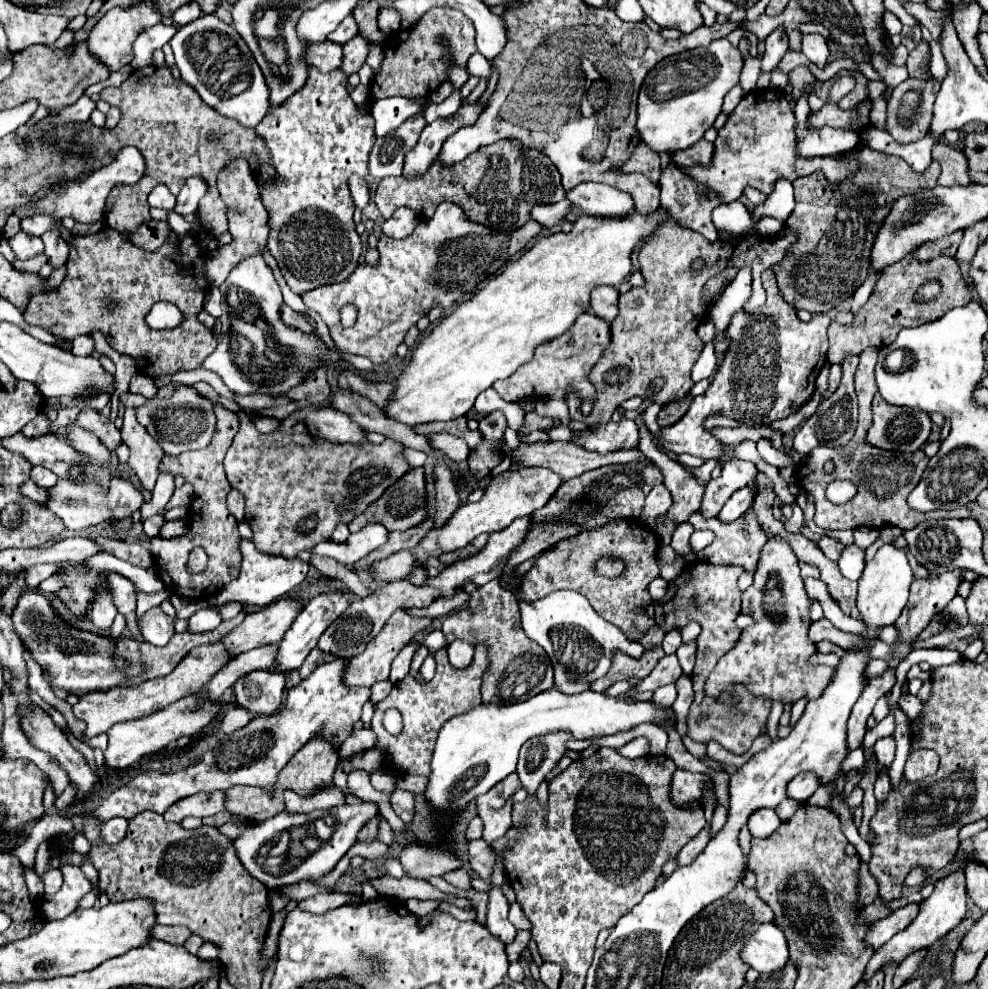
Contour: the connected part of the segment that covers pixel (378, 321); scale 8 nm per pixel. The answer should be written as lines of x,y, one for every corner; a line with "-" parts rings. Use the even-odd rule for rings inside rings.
442,202
434,216
422,220
410,236
402,240
382,236
378,240
380,258
376,266
362,262
348,280
308,290
302,294
302,300
308,310
314,310
326,322
340,352
366,356
374,364
386,364
396,356
396,348
404,342
406,332
422,316
434,306
450,310
454,304
464,302
482,280
520,254
540,232
542,226
534,220
518,230
494,230
472,222
454,202
-
344,304
358,306
358,320
352,328
340,326
338,312

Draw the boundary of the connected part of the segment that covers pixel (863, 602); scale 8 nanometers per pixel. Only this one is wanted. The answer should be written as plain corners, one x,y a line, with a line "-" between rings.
884,544
876,552
876,556
866,564
866,568
858,580
858,608
864,616
864,622
870,626
870,632
862,634
866,640
876,640
876,634
872,632
876,626
896,622
896,618
900,616
902,608
908,602
910,582
912,582
912,570
910,570
908,558
902,552
902,548
898,548
894,544

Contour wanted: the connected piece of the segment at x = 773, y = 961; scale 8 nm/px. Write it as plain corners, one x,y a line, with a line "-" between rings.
762,924
740,956
758,972
782,972
788,962
788,944
778,926

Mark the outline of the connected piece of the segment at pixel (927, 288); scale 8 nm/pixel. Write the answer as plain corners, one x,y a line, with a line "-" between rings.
926,280
922,286
920,286
920,290
916,292
916,296
914,296
914,302
930,302
930,300
934,300
938,294
942,292
942,284
936,280

